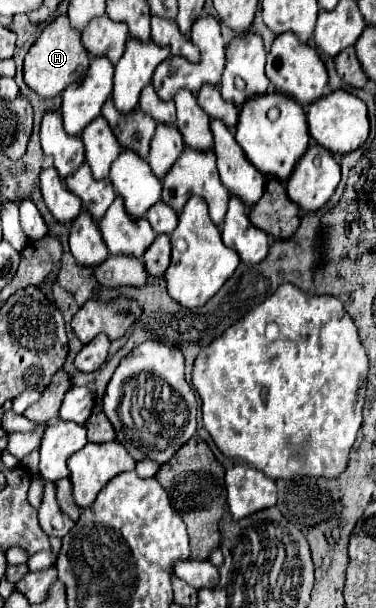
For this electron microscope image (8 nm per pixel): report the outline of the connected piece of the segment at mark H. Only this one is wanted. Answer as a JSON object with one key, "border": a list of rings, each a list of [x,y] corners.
{"border":[[[58,16],[50,22],[38,40],[32,44],[24,58],[24,82],[30,90],[34,90],[42,100],[54,98],[64,92],[70,84],[80,82],[90,66],[90,56],[80,46],[80,34],[70,28],[68,16]]]}

